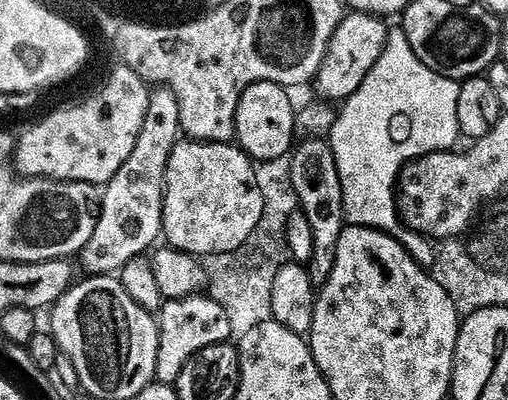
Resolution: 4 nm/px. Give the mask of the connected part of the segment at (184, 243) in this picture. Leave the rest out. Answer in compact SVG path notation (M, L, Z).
M180 139L169 156L162 214L163 236L172 249L197 258L242 251L264 215L264 202L257 181L256 163L234 143Z

